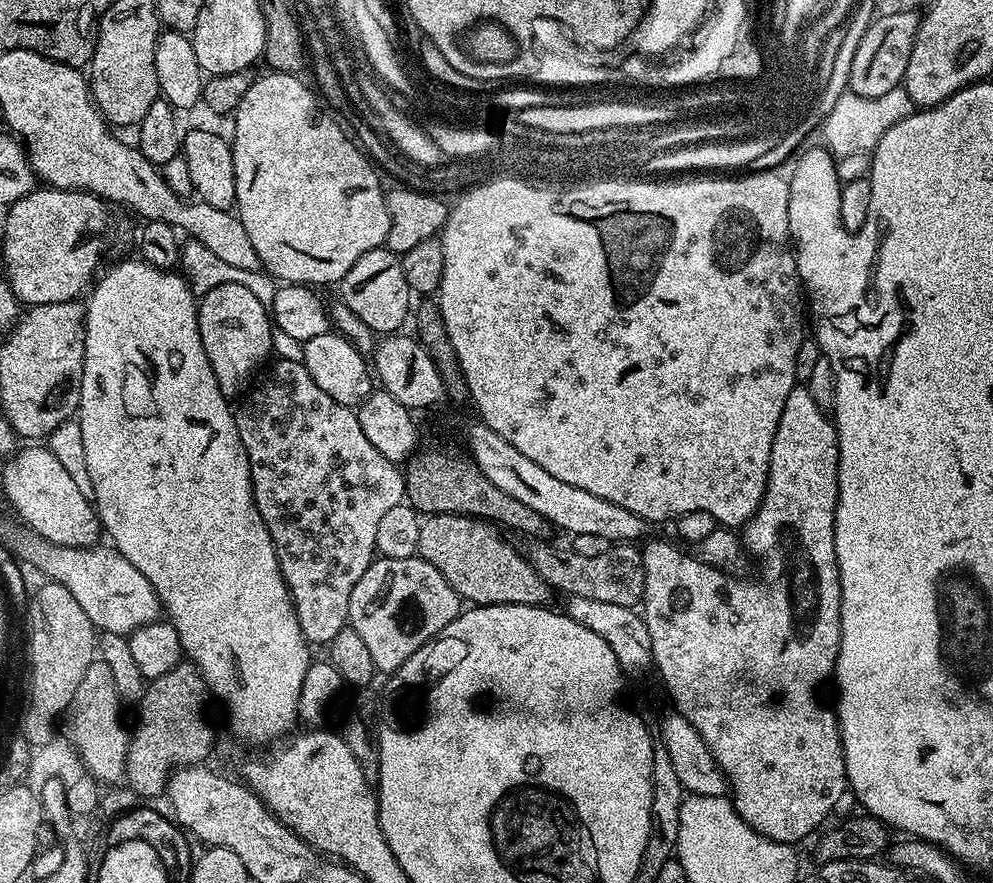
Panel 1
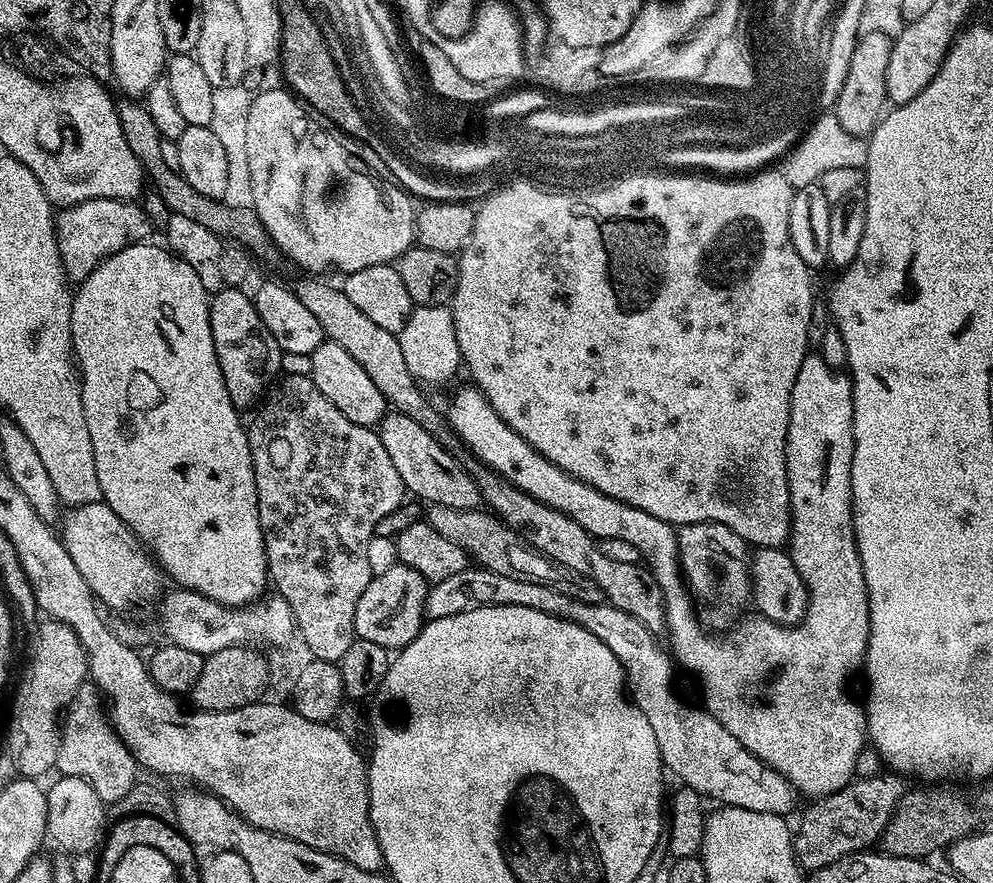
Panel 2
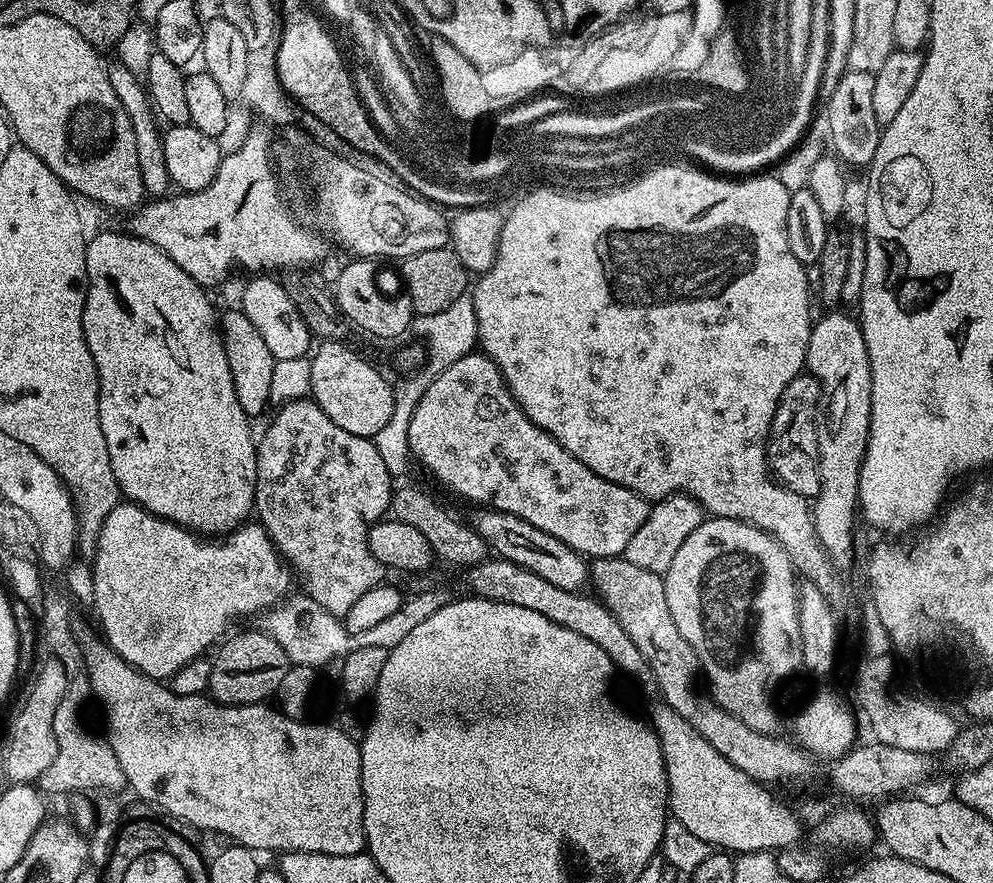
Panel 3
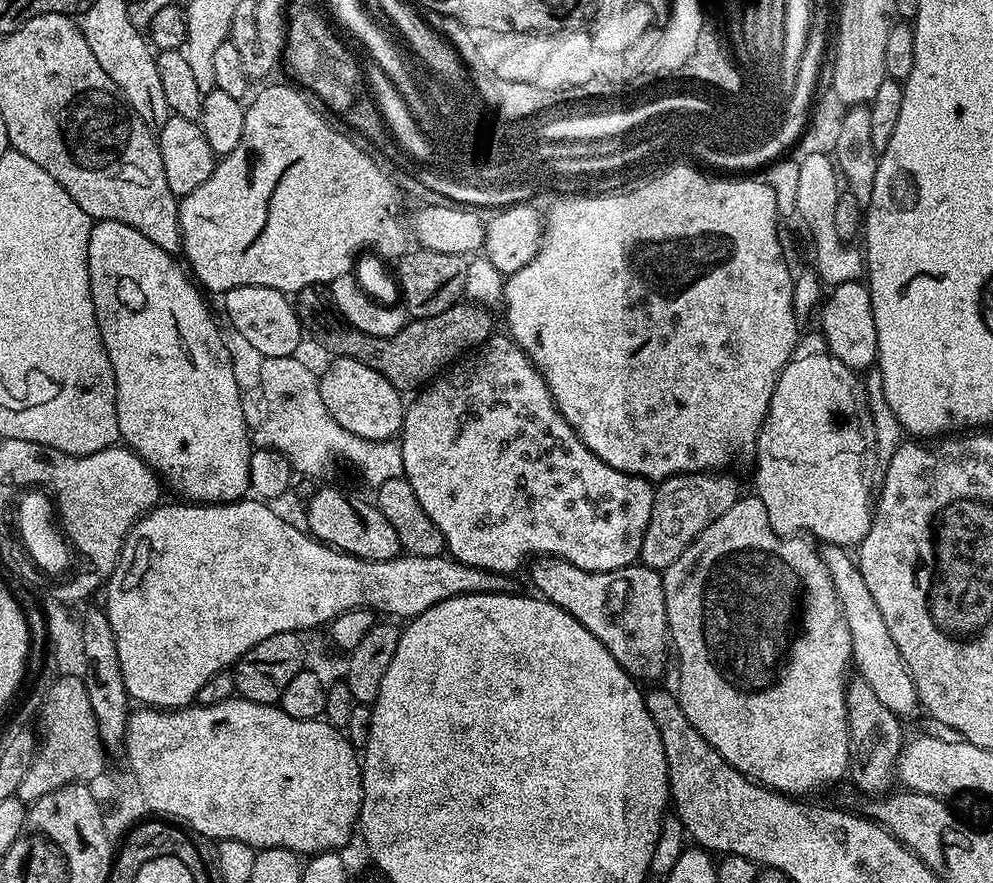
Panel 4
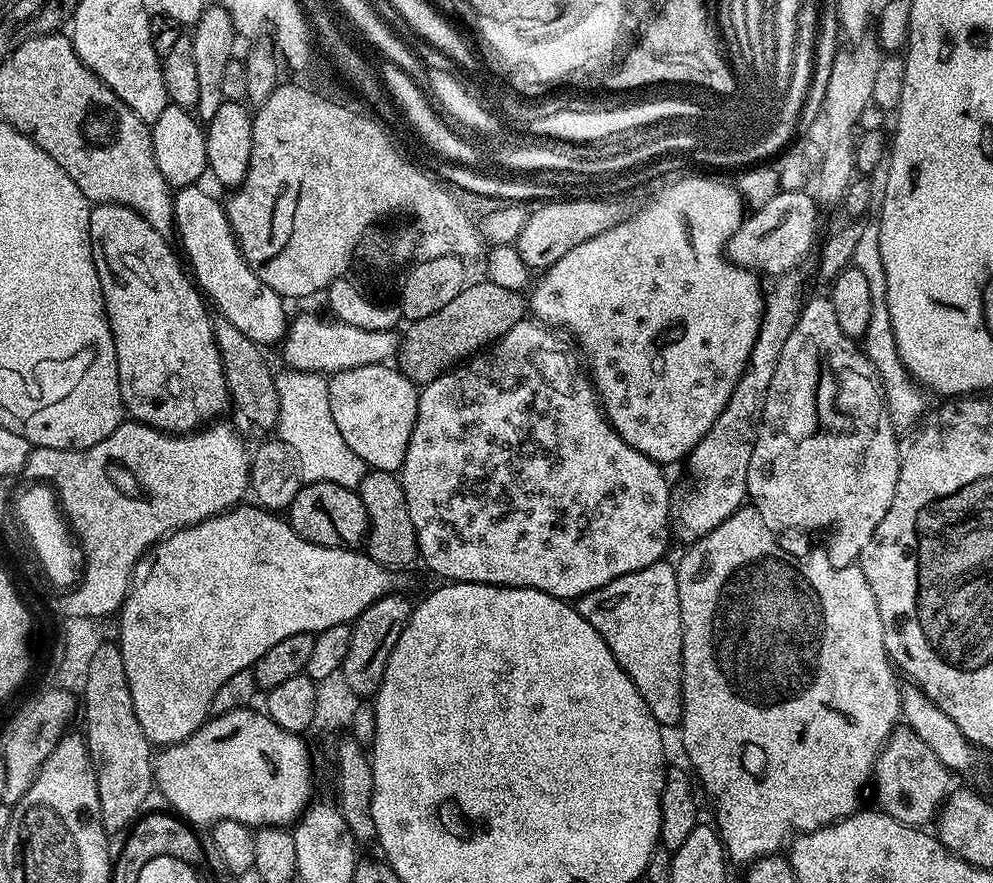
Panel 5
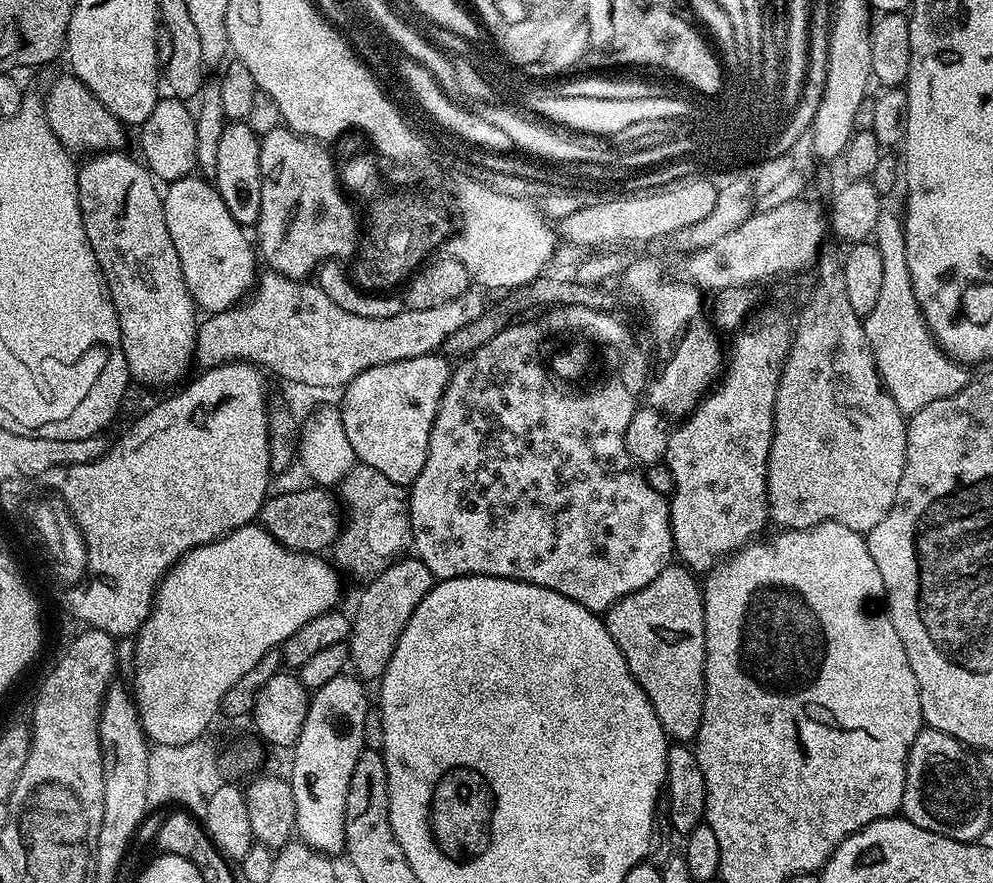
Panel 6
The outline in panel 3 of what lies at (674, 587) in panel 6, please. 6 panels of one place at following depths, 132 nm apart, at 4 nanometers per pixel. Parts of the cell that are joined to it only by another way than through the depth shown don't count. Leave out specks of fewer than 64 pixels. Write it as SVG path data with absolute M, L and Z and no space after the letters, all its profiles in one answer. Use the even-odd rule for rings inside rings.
M483 506L477 507L473 512L476 513L473 514L472 520L470 519L471 527L476 529L476 533L487 542L489 549L499 559L514 562L526 570L534 570L538 578L546 578L546 582L559 586L562 590L579 592L584 588L583 584L589 583L589 563L580 553L566 546L566 542L546 534L546 530L538 530L538 526L530 526L530 522L514 514Z

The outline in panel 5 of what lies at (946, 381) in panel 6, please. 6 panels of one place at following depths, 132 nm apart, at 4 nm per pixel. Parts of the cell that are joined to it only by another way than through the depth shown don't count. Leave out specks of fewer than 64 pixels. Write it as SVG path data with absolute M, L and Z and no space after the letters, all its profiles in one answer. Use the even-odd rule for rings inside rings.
M869 223L859 239L858 246L854 249L851 263L862 274L866 274L866 283L870 286L870 298L872 309L870 310L870 326L866 326L862 337L862 347L870 358L874 370L880 379L880 385L884 391L884 400L888 404L890 422L895 426L897 433L904 434L919 424L924 417L926 405L924 405L925 389L921 388L912 375L904 369L902 358L898 354L898 346L894 342L894 330L890 322L890 310L886 306L886 274L882 270L882 250L878 246L879 223Z

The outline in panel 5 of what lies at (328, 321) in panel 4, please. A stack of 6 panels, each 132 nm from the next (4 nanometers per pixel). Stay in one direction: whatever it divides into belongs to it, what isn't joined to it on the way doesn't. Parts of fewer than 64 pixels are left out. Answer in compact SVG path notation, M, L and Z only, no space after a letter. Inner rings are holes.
M483 280L469 283L453 298L446 302L442 310L434 310L421 320L411 321L407 325L408 333L403 333L398 349L398 367L413 384L423 386L434 382L444 372L468 359L469 356L495 343L525 317L528 306L518 302L519 291ZM400 360L400 361L399 361Z

